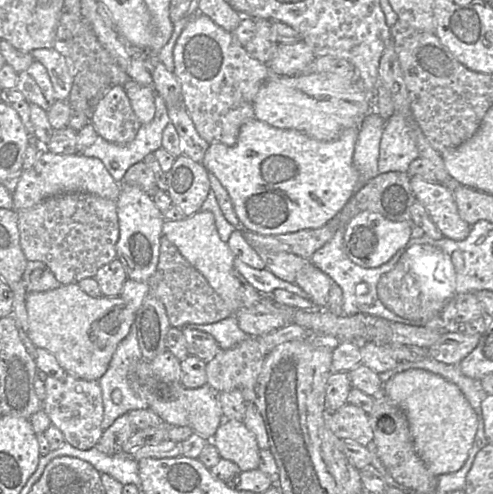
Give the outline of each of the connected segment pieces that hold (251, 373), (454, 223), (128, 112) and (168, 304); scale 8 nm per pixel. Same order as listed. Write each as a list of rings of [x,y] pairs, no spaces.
[[[255,336],[247,337],[244,341],[230,349],[221,349],[213,359],[206,362],[207,384],[217,392],[255,388],[266,355],[261,351],[258,338]]]
[[[421,177],[411,178],[411,189],[444,237],[459,241],[469,235],[471,225],[460,217],[451,189]]]
[[[122,85],[106,92],[92,114],[91,124],[99,137],[115,144],[133,141],[142,125]]]
[[[165,235],[160,239],[158,263],[148,283],[149,294],[165,306],[171,327],[182,329],[187,325],[210,324],[233,315],[232,310],[206,278],[181,255]]]

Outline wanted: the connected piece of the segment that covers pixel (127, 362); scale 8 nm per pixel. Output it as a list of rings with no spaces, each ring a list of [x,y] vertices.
[[[135,322],[127,336],[119,343],[106,372],[98,379],[100,384],[104,416],[101,428],[106,430],[121,415],[148,407],[130,386],[128,373],[132,364],[142,360],[136,336]]]

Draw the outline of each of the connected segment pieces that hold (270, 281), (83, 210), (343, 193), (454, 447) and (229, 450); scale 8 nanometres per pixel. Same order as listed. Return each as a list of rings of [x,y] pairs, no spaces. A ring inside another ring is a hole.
[[[234,259],[234,268],[260,294],[271,294],[274,290],[280,289],[306,296],[305,292],[295,283],[280,279],[266,268],[254,269],[239,259]]]
[[[86,192],[50,196],[30,208],[17,211],[21,249],[28,261],[46,264],[62,285],[77,284],[83,279],[94,277],[100,267],[117,259],[119,224],[116,209],[116,201]]]
[[[253,117],[241,126],[235,145],[210,144],[202,164],[226,189],[238,216],[239,227],[244,230],[269,236],[318,229],[331,220],[360,187],[360,176],[354,165],[358,134],[359,128],[351,127],[334,140],[320,141],[297,130],[272,127]]]
[[[424,369],[395,374],[383,385],[387,397],[405,413],[415,450],[435,476],[456,472],[465,463],[477,431],[477,415],[460,388]]]
[[[224,419],[217,428],[210,443],[217,448],[222,459],[233,461],[241,471],[258,469],[260,463],[260,448],[255,435],[247,429],[243,422]]]

